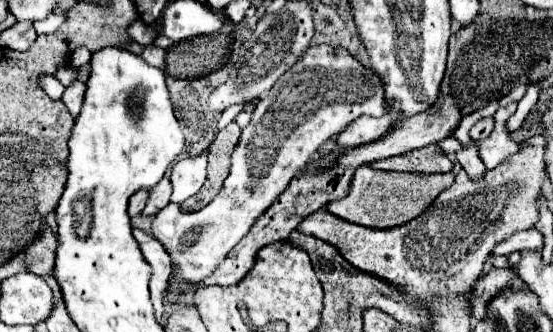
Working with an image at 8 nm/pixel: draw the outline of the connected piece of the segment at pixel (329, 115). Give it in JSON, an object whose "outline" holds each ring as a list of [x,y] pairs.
{"outline":[[[315,45],[309,47],[307,53],[287,71],[279,77],[279,81],[273,85],[273,89],[261,97],[259,105],[253,111],[251,123],[243,129],[239,145],[233,151],[233,163],[229,177],[225,179],[223,189],[219,195],[203,209],[195,213],[183,213],[179,205],[169,203],[153,217],[151,233],[155,239],[167,249],[169,257],[173,259],[173,277],[163,293],[163,305],[165,307],[177,307],[183,303],[185,289],[189,285],[201,283],[205,277],[209,277],[229,255],[229,251],[249,233],[251,225],[273,205],[273,201],[289,187],[291,179],[297,171],[301,171],[311,155],[323,145],[325,139],[331,139],[333,135],[341,133],[347,123],[355,121],[359,115],[389,115],[393,111],[391,103],[385,99],[385,87],[381,77],[361,65],[347,49],[343,47],[331,47],[331,45]]]}

